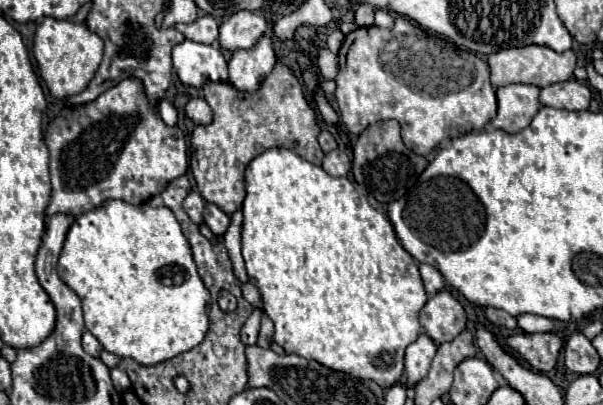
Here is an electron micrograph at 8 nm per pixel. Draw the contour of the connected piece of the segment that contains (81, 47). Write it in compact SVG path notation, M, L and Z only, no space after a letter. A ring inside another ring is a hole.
M45 17L35 31L33 55L39 63L41 77L49 87L51 95L57 99L65 99L69 95L81 93L87 87L87 83L93 79L103 57L103 41L83 23Z

